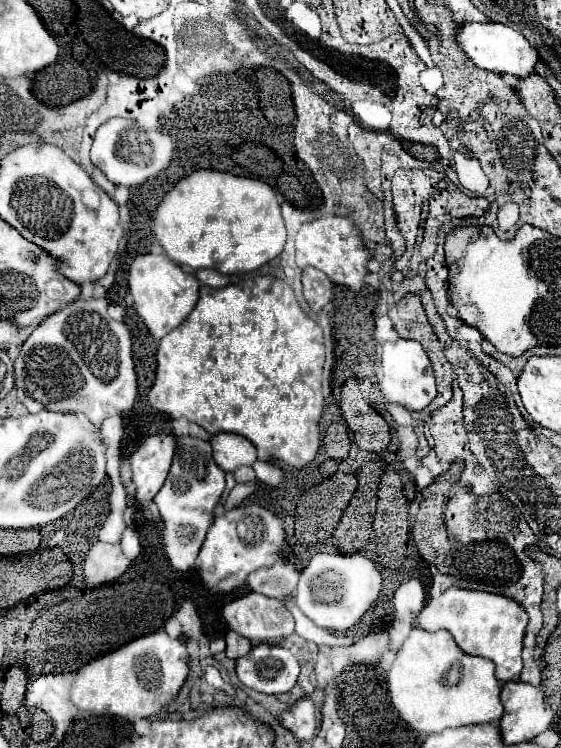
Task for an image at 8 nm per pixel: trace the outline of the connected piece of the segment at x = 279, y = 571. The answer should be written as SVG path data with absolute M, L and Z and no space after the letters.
M277 561L269 569L259 569L251 573L247 579L247 585L251 591L257 591L261 595L285 599L295 591L297 579L299 579L299 571L295 569L293 563Z

